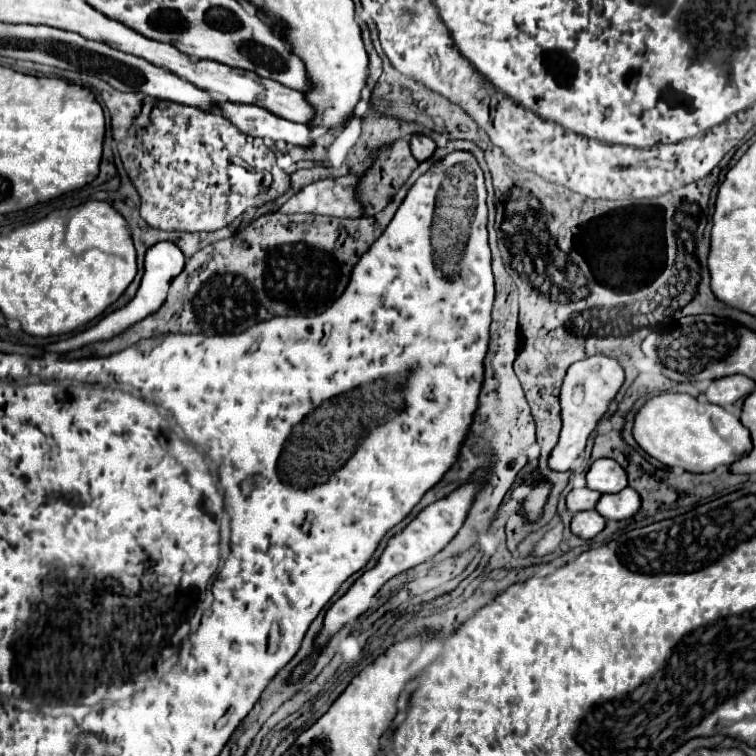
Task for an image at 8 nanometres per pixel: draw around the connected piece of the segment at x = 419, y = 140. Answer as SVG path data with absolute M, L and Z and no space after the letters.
M413 135L409 143L411 143L411 153L415 155L417 161L425 161L435 151L435 141L427 135Z

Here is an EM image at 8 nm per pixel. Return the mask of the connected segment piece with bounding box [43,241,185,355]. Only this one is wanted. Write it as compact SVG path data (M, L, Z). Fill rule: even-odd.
M161 241L161 243L153 245L153 247L147 251L147 255L145 255L145 273L143 273L143 279L141 279L141 287L137 289L137 295L135 295L125 307L121 307L121 309L117 309L117 311L105 315L97 325L93 325L93 327L89 327L89 329L77 333L77 335L71 337L71 339L65 339L65 341L47 345L43 351L63 355L63 353L81 349L81 347L85 347L85 345L89 345L89 343L107 341L107 339L113 339L115 335L121 335L121 333L127 331L131 325L139 323L139 319L149 317L151 313L155 313L155 311L163 305L163 301L165 301L165 297L167 297L167 289L169 289L171 281L183 271L183 265L185 265L185 257L183 257L181 249L179 249L175 243L171 243L171 241Z

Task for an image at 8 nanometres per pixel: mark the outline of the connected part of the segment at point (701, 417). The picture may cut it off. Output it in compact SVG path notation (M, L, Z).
M661 393L649 399L635 415L633 437L645 453L667 467L683 467L691 473L711 473L717 467L729 467L749 455L753 441L741 419L719 405L695 399L683 393Z

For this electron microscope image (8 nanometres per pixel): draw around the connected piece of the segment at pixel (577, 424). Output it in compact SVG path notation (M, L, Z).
M605 355L587 357L569 367L563 387L561 387L561 435L591 435L599 419L605 415L609 403L615 399L617 391L625 381L621 365Z

